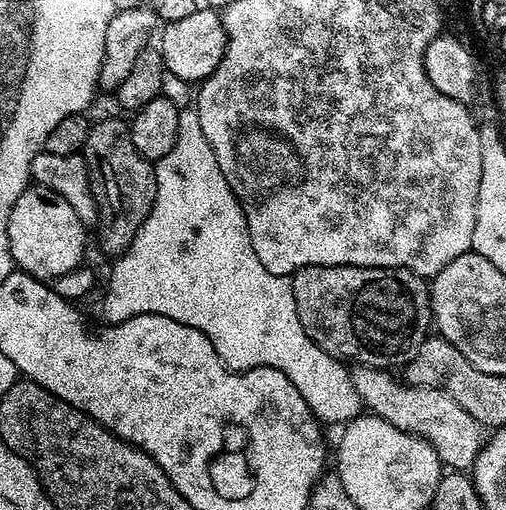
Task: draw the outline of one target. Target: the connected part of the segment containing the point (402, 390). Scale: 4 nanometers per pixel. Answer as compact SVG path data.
M357 365L352 368L351 374L355 385L355 393L359 393L366 412L376 415L378 419L387 421L391 425L395 425L400 431L409 431L412 435L417 435L419 438L433 444L437 456L441 458L441 462L446 468L462 473L468 472L472 468L473 462L479 457L483 446L483 435L481 439L483 428L480 423L475 421L475 417L471 417L471 413L467 413L467 409L455 405L455 401L451 401L451 397L447 397L447 393L439 393L439 389L411 387L398 376L397 380L393 376L396 374L392 370L380 367Z

